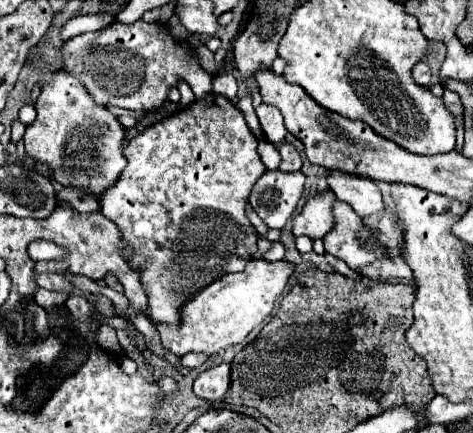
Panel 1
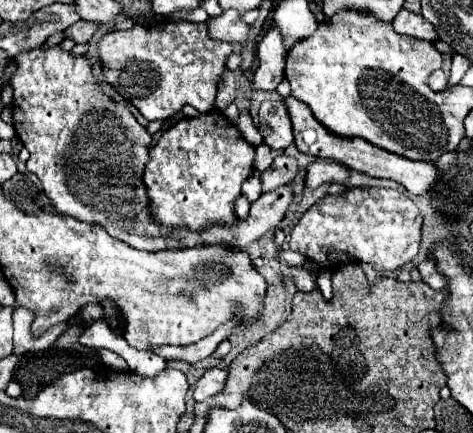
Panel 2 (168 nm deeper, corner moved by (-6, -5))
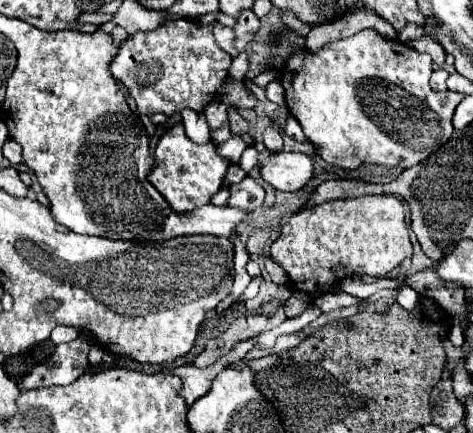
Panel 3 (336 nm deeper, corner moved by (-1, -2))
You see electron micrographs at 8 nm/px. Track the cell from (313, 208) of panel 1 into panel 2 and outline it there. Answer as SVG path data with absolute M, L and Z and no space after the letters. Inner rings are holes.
M348 188L342 194L336 196L324 196L320 202L310 206L300 222L294 226L290 234L290 250L304 254L306 258L314 260L320 268L338 268L338 256L340 254L350 254L356 262L366 262L372 264L378 272L388 272L402 268L404 264L412 262L418 254L420 248L420 226L422 226L422 216L416 208L416 204L400 194L398 190L390 188Z

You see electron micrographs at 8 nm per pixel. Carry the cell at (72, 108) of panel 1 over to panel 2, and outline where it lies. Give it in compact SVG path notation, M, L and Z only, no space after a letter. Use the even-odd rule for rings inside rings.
M56 46L18 54L16 62L18 70L12 78L14 128L30 152L28 170L40 178L42 190L58 214L98 222L118 240L152 252L198 244L236 244L246 250L284 220L294 198L294 188L288 184L260 194L250 206L248 220L236 220L232 226L220 224L206 232L170 232L158 226L148 214L142 182L152 138L126 106L116 104L98 88L88 60L84 56L74 58Z

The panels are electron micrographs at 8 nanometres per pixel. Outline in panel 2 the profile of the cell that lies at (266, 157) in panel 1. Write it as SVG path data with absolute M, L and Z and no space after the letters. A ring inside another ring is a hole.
M260 144L256 148L256 170L264 172L268 170L268 166L272 164L272 154L270 154L270 146L268 144Z

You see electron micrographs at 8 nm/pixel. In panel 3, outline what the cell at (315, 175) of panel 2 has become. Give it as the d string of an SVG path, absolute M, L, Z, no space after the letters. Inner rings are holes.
M273 153L259 167L263 181L279 191L299 191L313 177L313 159L303 153Z

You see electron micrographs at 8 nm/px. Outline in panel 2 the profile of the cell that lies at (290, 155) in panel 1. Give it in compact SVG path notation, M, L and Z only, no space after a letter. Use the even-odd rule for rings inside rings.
M280 154L274 158L272 166L262 174L262 190L274 190L282 184L290 184L298 176L298 162L292 156Z

